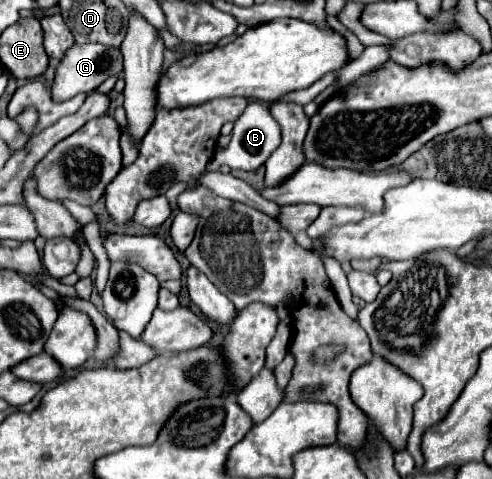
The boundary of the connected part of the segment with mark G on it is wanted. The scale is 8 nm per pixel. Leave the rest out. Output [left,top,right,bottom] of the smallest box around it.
[51,44,123,100]

